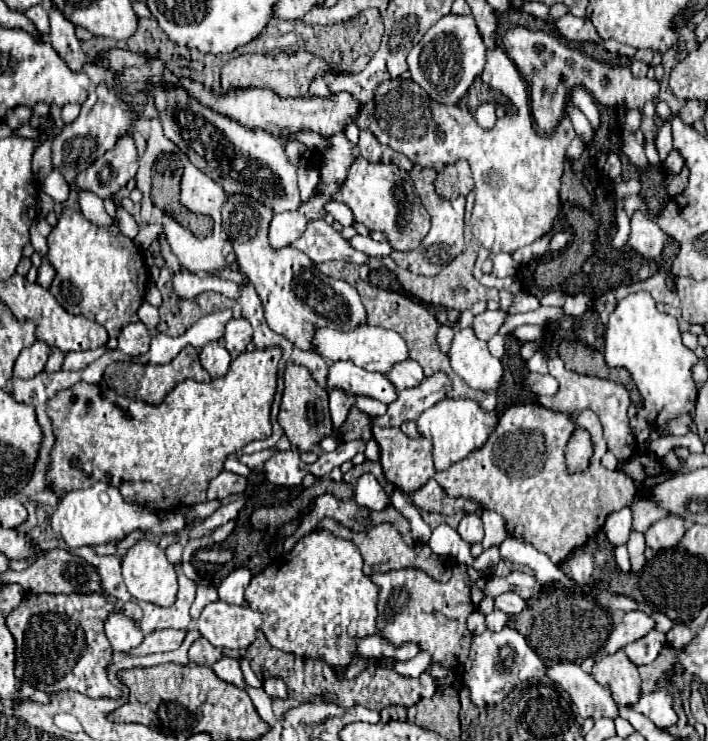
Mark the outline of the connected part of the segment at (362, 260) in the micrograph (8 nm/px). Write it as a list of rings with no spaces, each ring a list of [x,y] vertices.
[[[315,220],[307,224],[307,232],[303,232],[293,244],[293,248],[305,252],[315,264],[329,262],[329,260],[347,260],[355,264],[367,264],[369,256],[357,252],[349,246],[345,238],[331,224]]]

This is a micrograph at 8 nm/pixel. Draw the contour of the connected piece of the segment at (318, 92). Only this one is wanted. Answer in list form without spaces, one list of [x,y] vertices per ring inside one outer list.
[[[319,76],[319,78],[313,78],[313,80],[311,80],[311,86],[309,86],[309,92],[307,92],[307,94],[309,94],[309,96],[329,96],[331,92],[329,92],[325,80]]]

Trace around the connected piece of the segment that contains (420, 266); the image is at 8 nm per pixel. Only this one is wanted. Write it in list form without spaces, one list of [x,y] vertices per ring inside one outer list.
[[[389,146],[383,148],[383,158],[381,160],[383,162],[393,162],[401,170],[407,170],[409,172],[409,176],[415,182],[415,188],[417,188],[417,192],[419,192],[419,196],[423,200],[423,206],[425,206],[425,210],[431,216],[431,230],[423,238],[423,242],[415,250],[411,250],[411,252],[391,252],[391,258],[395,260],[397,266],[407,268],[407,270],[411,270],[415,274],[437,276],[455,256],[459,256],[465,250],[465,242],[463,242],[463,214],[465,214],[465,204],[461,204],[461,206],[455,208],[451,202],[447,202],[441,196],[437,196],[437,192],[433,188],[433,182],[431,182],[431,178],[433,178],[433,170],[431,168],[423,168],[423,166],[413,164],[407,156],[391,150]]]

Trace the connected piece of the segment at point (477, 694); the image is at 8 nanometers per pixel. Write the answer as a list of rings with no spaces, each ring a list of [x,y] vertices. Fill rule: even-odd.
[[[503,628],[501,632],[485,630],[483,634],[475,634],[471,642],[469,658],[463,666],[463,682],[471,692],[471,700],[475,706],[493,706],[503,702],[503,698],[527,678],[541,678],[543,676],[543,660],[537,656],[537,652],[527,644],[527,640],[513,628]],[[509,646],[511,656],[501,658],[501,648]]]

